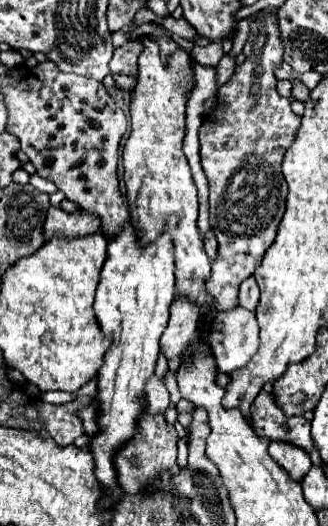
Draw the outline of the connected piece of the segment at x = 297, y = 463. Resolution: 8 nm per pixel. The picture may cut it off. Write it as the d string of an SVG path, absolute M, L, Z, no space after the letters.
M273 441L269 445L269 455L297 483L301 483L301 479L311 469L311 459L307 457L307 453L303 453L303 449L291 449L291 445L279 445L279 441Z

